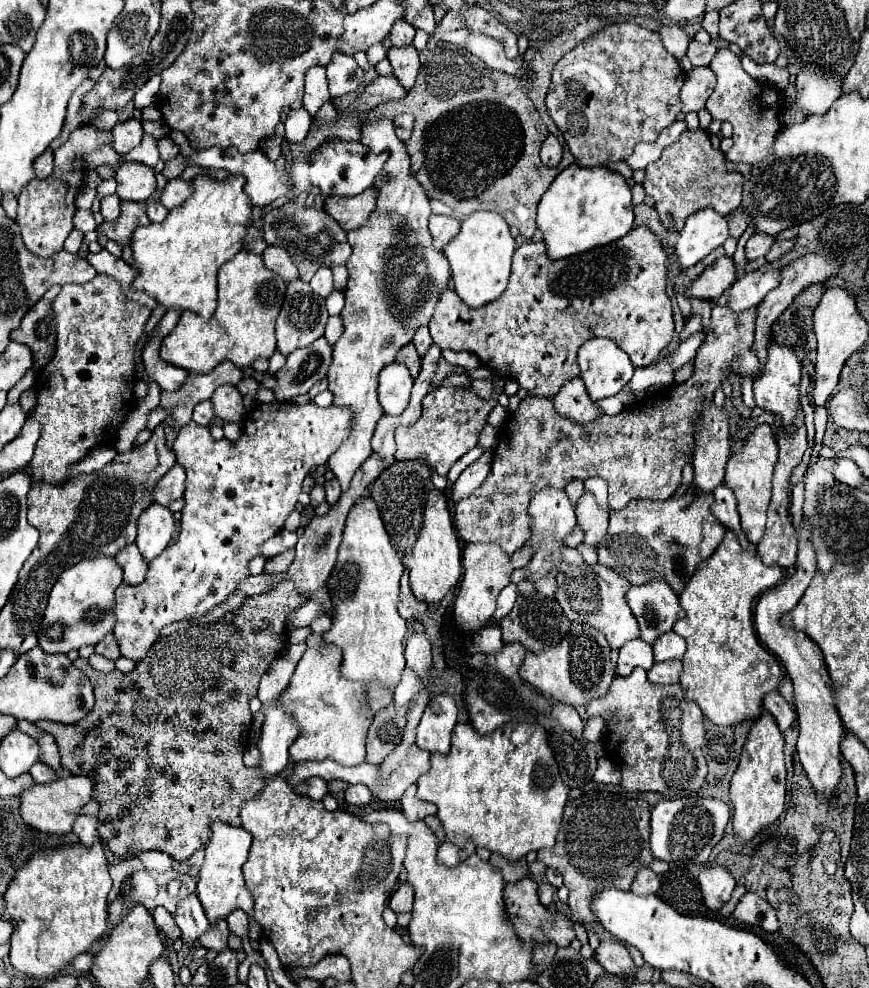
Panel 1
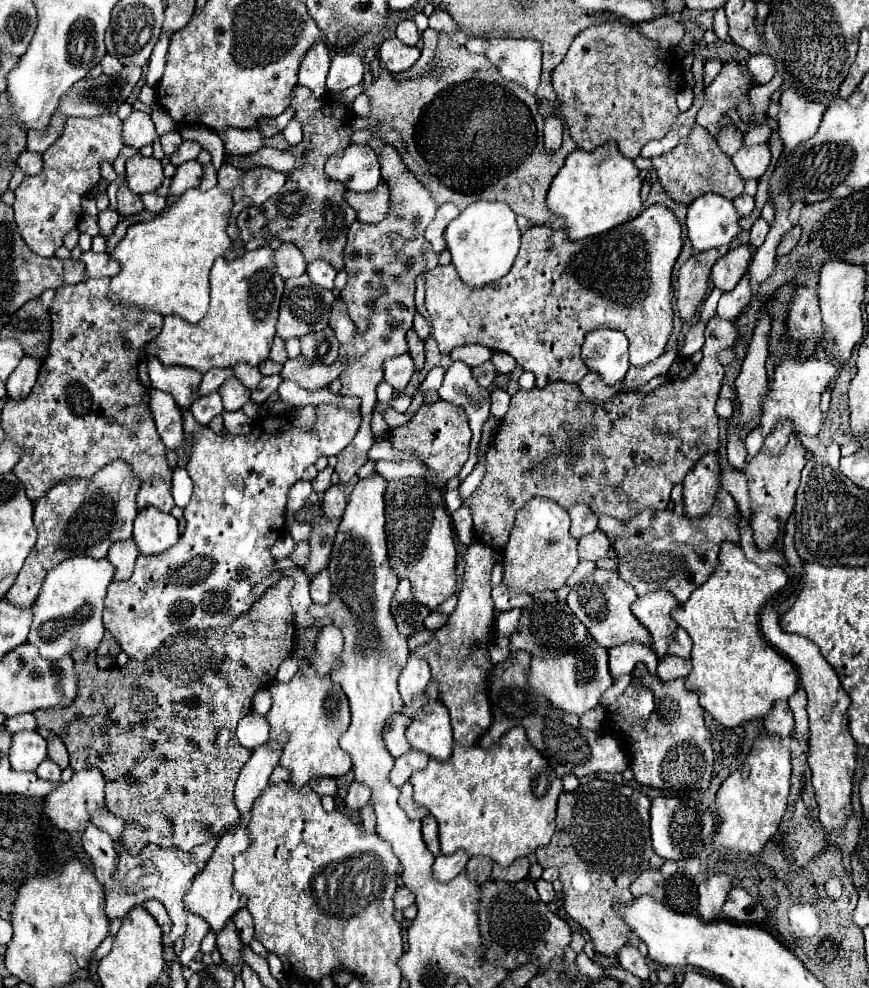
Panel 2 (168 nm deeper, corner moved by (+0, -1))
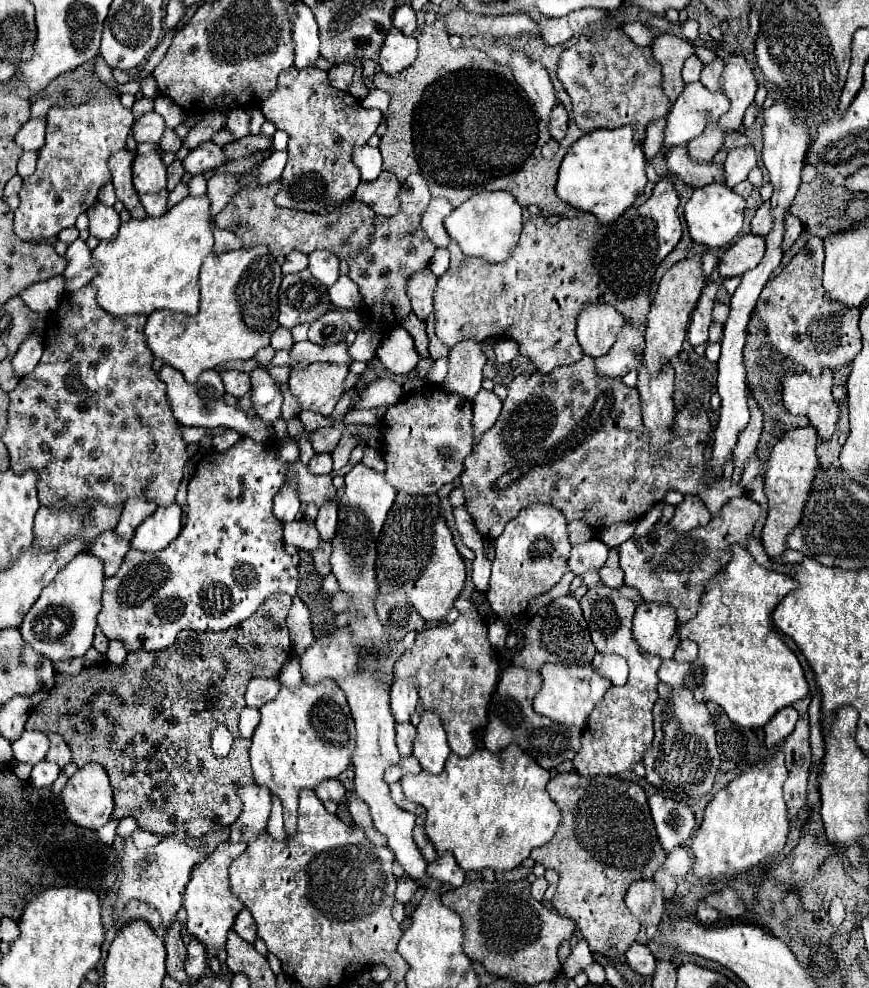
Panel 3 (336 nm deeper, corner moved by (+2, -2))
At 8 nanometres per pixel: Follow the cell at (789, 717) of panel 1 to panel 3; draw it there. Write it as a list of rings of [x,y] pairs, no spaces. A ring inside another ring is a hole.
[[[787,706],[783,710],[779,710],[771,722],[765,726],[765,744],[769,748],[777,746],[779,742],[783,742],[795,728],[795,722],[797,722],[797,710]]]

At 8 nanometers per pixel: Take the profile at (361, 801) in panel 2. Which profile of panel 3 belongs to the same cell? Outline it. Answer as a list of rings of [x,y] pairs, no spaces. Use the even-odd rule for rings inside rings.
[[[353,796],[353,798],[349,800],[349,812],[351,812],[353,820],[357,822],[357,826],[361,826],[361,828],[367,828],[367,826],[371,826],[369,808],[367,808],[367,804],[365,804],[363,800],[359,800],[357,796]]]

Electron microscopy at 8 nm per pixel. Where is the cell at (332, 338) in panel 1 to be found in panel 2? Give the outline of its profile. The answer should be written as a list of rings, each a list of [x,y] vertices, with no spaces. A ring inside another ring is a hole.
[[[333,311],[329,325],[333,327],[333,331],[335,331],[339,343],[343,343],[343,345],[349,343],[349,339],[355,337],[355,323],[353,323],[347,315],[341,315],[341,313]]]

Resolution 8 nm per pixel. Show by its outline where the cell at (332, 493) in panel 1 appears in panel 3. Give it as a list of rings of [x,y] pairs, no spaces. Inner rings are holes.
[[[325,504],[323,508],[319,508],[319,516],[315,518],[315,526],[317,526],[319,536],[323,540],[331,540],[335,536],[337,512],[339,512],[339,506],[337,504]]]

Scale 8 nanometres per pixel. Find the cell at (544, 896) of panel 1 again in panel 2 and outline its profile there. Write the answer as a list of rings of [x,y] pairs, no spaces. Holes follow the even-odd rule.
[[[537,879],[535,881],[535,885],[537,885],[537,891],[539,891],[539,897],[541,897],[541,901],[543,903],[549,903],[551,899],[553,899],[553,887],[551,887],[551,883],[549,881],[545,881],[545,879]]]

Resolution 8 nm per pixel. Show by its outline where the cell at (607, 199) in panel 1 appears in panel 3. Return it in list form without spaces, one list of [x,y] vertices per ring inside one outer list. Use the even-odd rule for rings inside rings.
[[[631,126],[595,130],[581,136],[565,154],[555,192],[559,194],[559,200],[569,206],[593,214],[599,224],[611,224],[635,202],[639,194],[643,194],[647,184],[645,162],[643,146],[633,142]]]

